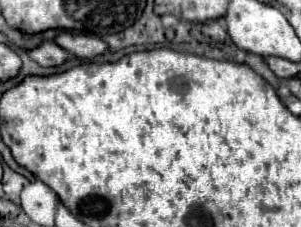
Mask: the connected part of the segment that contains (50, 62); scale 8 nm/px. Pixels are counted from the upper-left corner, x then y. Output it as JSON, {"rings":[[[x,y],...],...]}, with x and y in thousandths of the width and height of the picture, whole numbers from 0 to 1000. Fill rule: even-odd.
{"rings":[[[140,181],[126,207],[93,225],[93,251],[113,260],[120,278],[133,278],[140,295],[179,295],[179,286],[199,286],[219,260],[219,225],[199,216],[173,181]]]}

